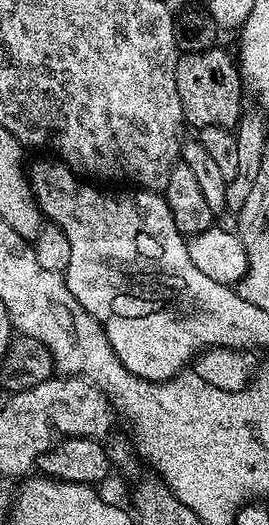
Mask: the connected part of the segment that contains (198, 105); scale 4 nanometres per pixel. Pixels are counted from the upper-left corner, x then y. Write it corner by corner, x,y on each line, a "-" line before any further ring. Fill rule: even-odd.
222,46
201,50
200,53
182,53
175,73
177,74
177,98
181,98
183,119
192,129
205,126
221,126
234,129
245,111
243,96
245,85
239,74
238,63

